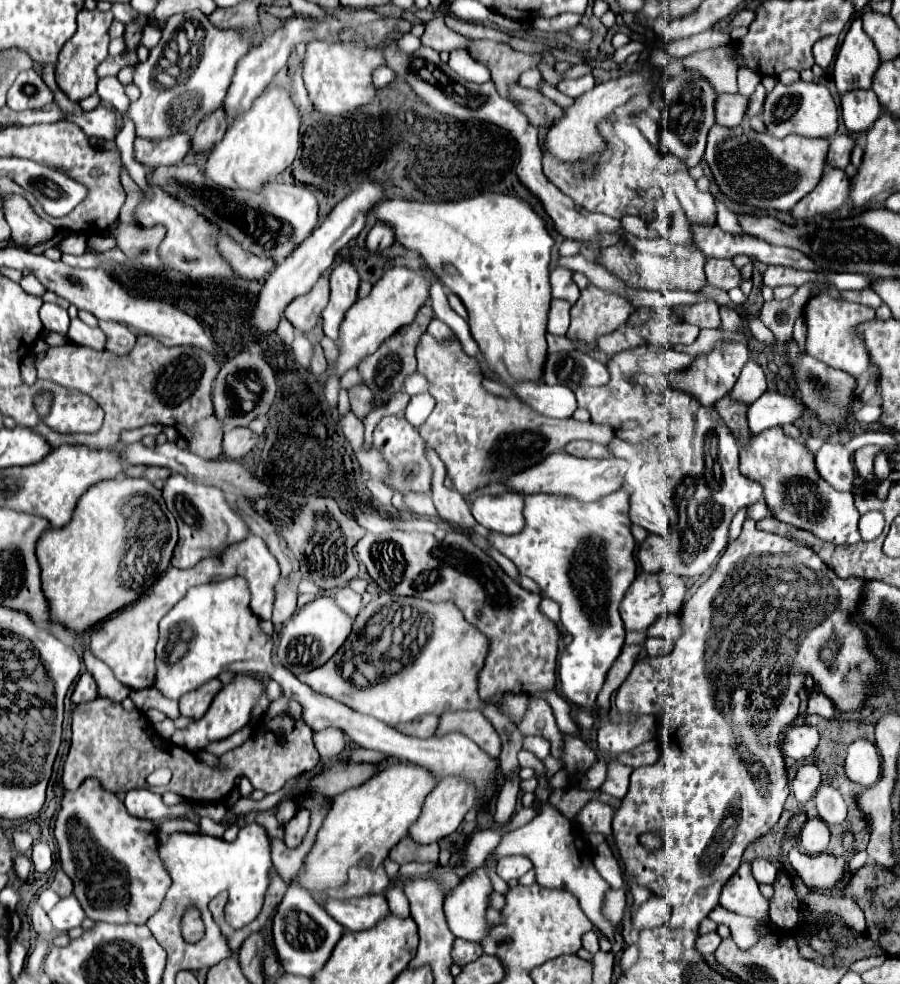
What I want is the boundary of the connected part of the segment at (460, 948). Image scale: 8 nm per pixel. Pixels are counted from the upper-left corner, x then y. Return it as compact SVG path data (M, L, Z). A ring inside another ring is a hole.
M456 939L454 947L452 947L452 959L456 965L466 965L470 961L476 961L476 957L480 957L482 949L478 947L478 943L470 943L464 939Z

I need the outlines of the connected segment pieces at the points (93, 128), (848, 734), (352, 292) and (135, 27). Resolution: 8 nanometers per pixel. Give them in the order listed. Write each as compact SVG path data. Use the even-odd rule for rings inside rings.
M54 91L54 103L62 109L66 119L76 123L88 137L104 137L106 141L116 137L118 119L112 109L98 105L94 111L86 113L80 109L78 103L70 101L62 91Z
M824 721L820 727L820 745L816 749L816 757L826 755L826 757L844 757L846 747L858 739L868 739L874 741L874 727L868 723L840 723L838 721Z
M344 257L334 269L330 271L330 301L326 309L322 311L324 319L324 333L336 341L338 339L338 327L344 319L344 313L352 307L356 301L360 277L350 257Z
M140 15L140 19L136 23L126 25L126 33L124 33L126 49L124 49L124 53L130 53L130 51L134 51L140 45L140 25L144 25L146 19L148 19L146 15Z

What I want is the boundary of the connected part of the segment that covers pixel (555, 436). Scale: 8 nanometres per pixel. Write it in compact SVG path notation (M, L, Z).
M424 333L416 347L416 359L418 373L428 379L428 393L436 399L432 415L418 431L436 449L448 469L448 477L464 497L488 483L498 483L502 477L540 463L550 453L564 451L566 443L574 439L608 445L616 437L610 425L582 423L574 417L544 417L518 397L498 397L484 391L482 369L474 357L464 353L456 335L438 341L430 333Z

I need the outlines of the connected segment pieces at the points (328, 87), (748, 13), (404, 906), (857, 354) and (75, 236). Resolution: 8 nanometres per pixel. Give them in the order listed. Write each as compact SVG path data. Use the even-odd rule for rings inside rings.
M312 39L306 43L306 53L302 59L304 85L308 89L310 101L320 113L346 113L360 105L366 105L374 99L372 71L374 67L384 65L382 49L356 45L356 43L330 43L322 39Z
M742 9L742 11L734 13L734 17L730 19L730 23L724 29L724 33L732 33L732 29L736 29L736 27L748 27L752 23L752 17L754 17L752 9Z
M390 887L386 891L386 899L388 899L388 905L390 905L390 911L398 917L408 917L410 911L408 911L408 899L404 895L404 891L400 887Z
M824 295L812 297L804 307L804 319L808 327L808 355L818 361L824 361L834 369L846 371L852 377L860 377L868 371L868 355L864 355L864 345L860 345L860 341L848 341L848 329L852 329L856 321L870 321L872 317L876 317L876 311L872 307L852 301L832 301L832 297Z
M70 232L60 241L60 251L62 253L72 253L72 255L82 255L87 251L87 238L84 233Z

